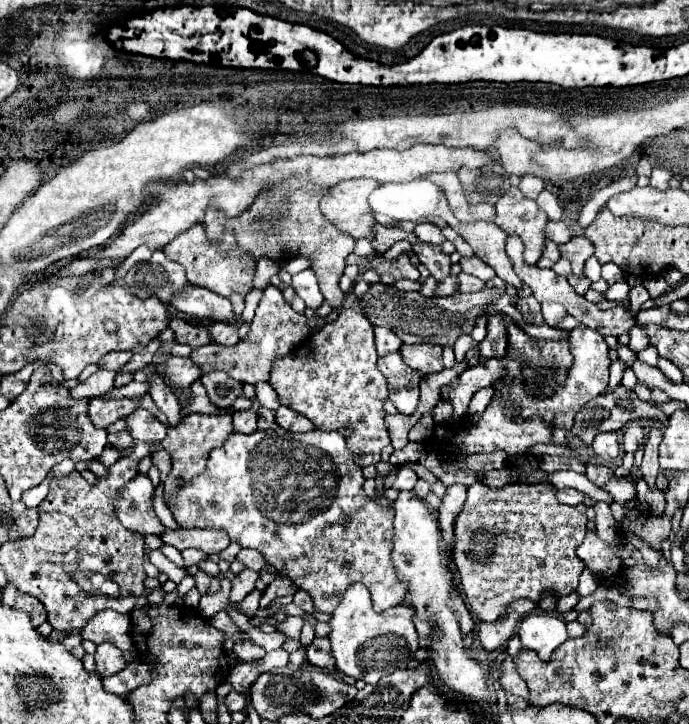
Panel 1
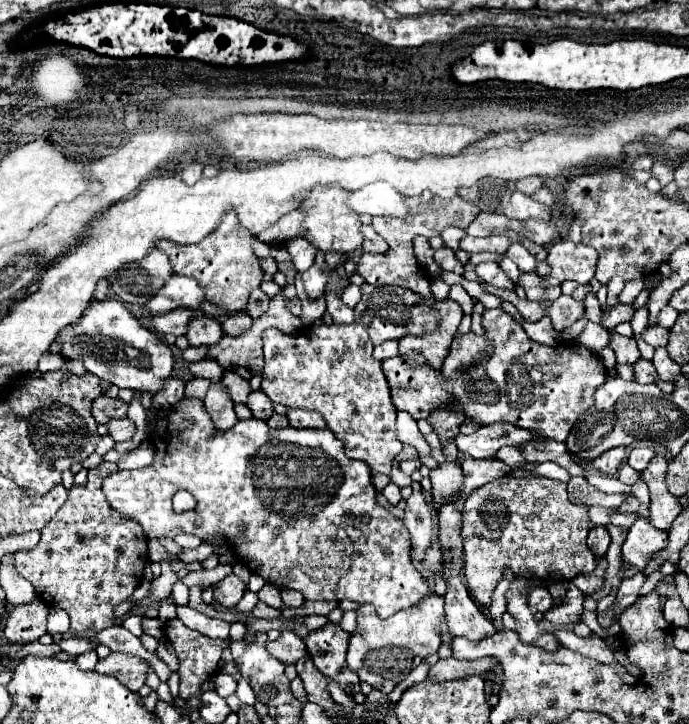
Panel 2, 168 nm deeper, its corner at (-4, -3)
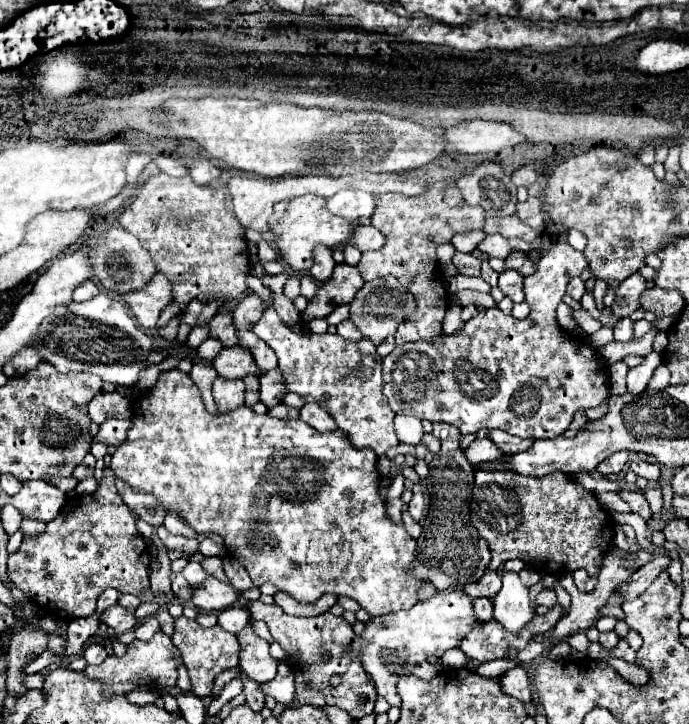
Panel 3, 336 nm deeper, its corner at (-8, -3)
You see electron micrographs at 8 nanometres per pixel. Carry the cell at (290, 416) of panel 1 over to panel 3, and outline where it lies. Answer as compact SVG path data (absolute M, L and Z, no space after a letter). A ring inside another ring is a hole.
M306 402L300 408L300 420L306 422L306 424L310 424L312 428L316 428L320 432L332 432L332 430L336 430L336 422L332 420L332 416L322 406L318 406L316 402Z

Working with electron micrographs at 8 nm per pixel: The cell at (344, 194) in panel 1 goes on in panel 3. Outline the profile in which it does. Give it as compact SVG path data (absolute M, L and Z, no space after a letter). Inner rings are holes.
M304 194L292 200L282 200L274 206L274 214L270 218L272 232L280 234L280 240L276 240L276 250L280 250L282 258L292 266L296 272L310 270L314 262L314 248L318 244L326 248L342 248L348 244L352 236L352 224L344 218L338 218L330 210L326 210L326 200L316 194Z

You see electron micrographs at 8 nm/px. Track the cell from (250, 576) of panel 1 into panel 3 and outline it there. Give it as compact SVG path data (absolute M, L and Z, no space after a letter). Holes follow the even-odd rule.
M210 576L210 578L206 578L206 582L202 586L194 588L192 604L202 608L202 610L222 612L222 610L234 606L234 602L238 598L240 598L240 594L238 594L238 590L232 584Z

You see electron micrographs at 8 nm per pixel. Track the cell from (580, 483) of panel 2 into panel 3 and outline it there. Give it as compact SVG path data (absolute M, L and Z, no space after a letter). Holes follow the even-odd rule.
M620 490L618 496L632 508L632 512L640 514L644 520L652 518L650 506L648 506L648 502L646 502L646 498L644 498L642 492L638 492L638 490Z

